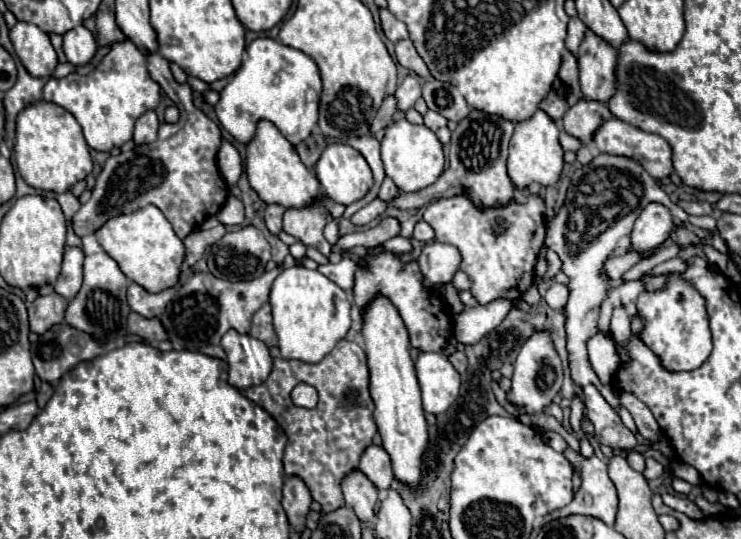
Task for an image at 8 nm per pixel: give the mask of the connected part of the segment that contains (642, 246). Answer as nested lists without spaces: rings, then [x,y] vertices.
[[[652,202],[636,218],[636,224],[632,230],[634,250],[648,250],[658,246],[668,238],[672,226],[674,226],[672,212],[664,204]]]

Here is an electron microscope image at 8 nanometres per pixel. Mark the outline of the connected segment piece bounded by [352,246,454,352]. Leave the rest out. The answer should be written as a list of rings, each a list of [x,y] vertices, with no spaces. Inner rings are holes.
[[[384,246],[368,248],[368,254],[362,256],[362,264],[356,264],[354,274],[354,304],[360,312],[366,310],[366,306],[376,298],[384,296],[390,302],[394,302],[396,310],[400,312],[400,318],[406,324],[406,330],[410,334],[410,346],[418,348],[420,352],[440,352],[450,340],[452,334],[446,330],[454,328],[452,312],[444,304],[444,300],[424,284],[422,272],[418,270],[416,262],[402,262],[398,254],[384,250]]]

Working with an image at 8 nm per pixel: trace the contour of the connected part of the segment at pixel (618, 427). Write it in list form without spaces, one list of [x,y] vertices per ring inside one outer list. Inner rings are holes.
[[[596,386],[582,388],[584,404],[588,408],[588,418],[594,424],[594,434],[600,444],[618,450],[632,450],[636,446],[636,436],[622,424],[618,412],[602,398]]]

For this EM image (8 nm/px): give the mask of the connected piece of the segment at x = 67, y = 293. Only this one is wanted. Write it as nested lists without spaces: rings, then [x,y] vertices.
[[[66,248],[62,272],[54,284],[54,292],[58,292],[66,300],[74,298],[74,294],[78,294],[82,286],[82,262],[84,252],[80,248]]]

